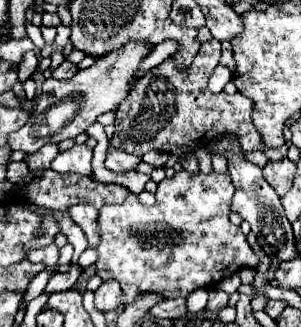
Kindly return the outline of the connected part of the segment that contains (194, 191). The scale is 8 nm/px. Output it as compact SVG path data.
M186 169L174 173L172 179L164 179L160 183L160 191L156 191L156 205L144 207L138 201L138 195L130 193L122 205L108 207L104 205L98 213L98 227L100 227L100 245L96 247L98 261L96 267L100 269L102 281L118 281L124 289L124 305L132 303L136 295L144 291L156 291L164 299L186 297L190 291L198 287L214 287L224 277L238 273L246 267L256 267L258 257L246 243L246 235L240 231L238 225L232 225L228 219L230 203L234 197L234 185L230 175L218 173L194 173L190 175Z

